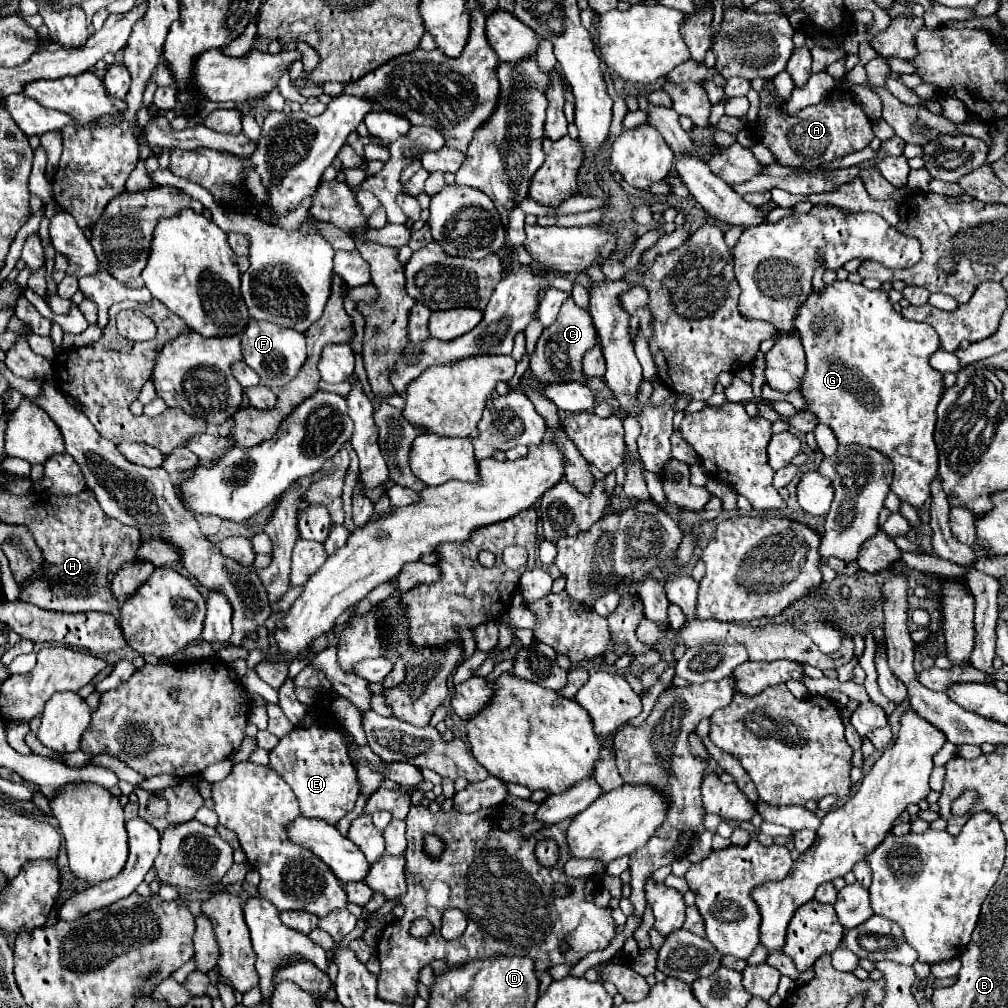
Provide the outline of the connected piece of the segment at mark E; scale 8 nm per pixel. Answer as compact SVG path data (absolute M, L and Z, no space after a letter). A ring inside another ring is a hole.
M329 708L321 710L321 716L329 720L329 726L325 724L311 724L307 728L293 728L287 736L279 740L279 744L269 752L269 766L279 772L279 776L291 786L293 794L299 800L301 814L307 818L319 818L329 824L337 824L339 818L343 818L347 812L353 810L355 800L359 798L359 782L351 766L349 758L349 746L355 742L353 736L335 720L335 716L329 712Z

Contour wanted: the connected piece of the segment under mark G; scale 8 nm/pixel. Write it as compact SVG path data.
M839 282L827 284L823 292L811 292L799 306L795 318L795 330L807 356L807 370L801 382L801 394L805 398L805 412L813 414L819 424L833 430L839 446L869 446L887 458L891 458L895 472L891 492L913 508L921 508L931 498L931 482L937 476L939 460L937 446L933 442L933 430L937 422L937 404L945 392L943 372L929 364L933 352L941 348L939 334L927 326L907 318L901 318L887 300L883 290L867 290L861 284Z

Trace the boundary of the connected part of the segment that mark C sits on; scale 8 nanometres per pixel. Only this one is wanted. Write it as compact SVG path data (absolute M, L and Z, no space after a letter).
M569 298L557 316L557 320L547 326L537 340L535 352L531 354L531 372L539 382L543 384L559 384L559 382L579 382L587 384L587 376L583 374L581 360L587 350L591 350L597 344L597 330L593 326L593 320L587 310L579 308L573 298Z

